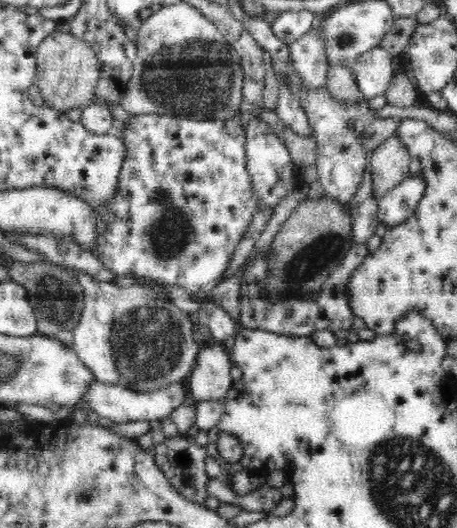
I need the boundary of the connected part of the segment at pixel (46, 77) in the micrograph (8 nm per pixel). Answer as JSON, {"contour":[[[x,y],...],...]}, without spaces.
{"contour":[[[54,30],[38,44],[35,83],[41,91],[44,103],[60,112],[73,107],[86,107],[96,91],[100,79],[100,63],[96,52],[88,42],[72,32]]]}

